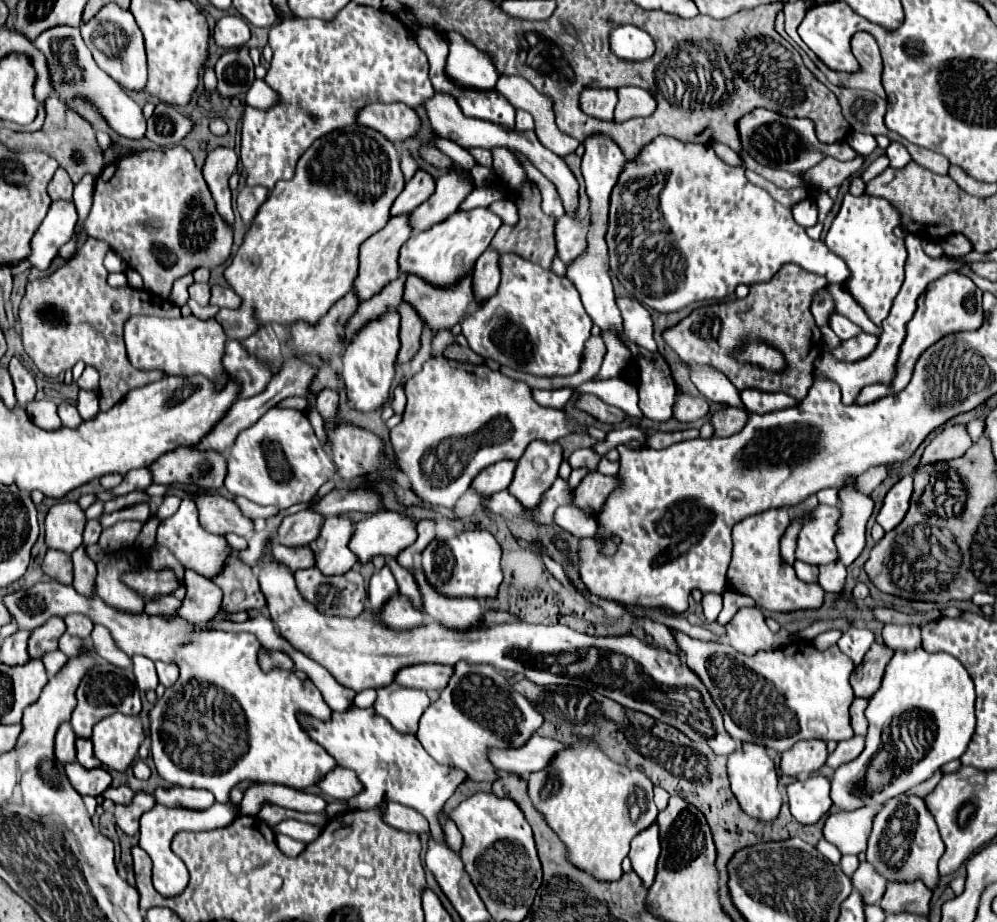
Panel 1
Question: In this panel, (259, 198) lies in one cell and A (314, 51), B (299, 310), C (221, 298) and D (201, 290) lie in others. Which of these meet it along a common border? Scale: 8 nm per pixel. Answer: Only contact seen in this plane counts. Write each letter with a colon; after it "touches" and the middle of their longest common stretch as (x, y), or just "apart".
A: touches (258, 185)
B: touches (258, 208)
C: apart
D: apart

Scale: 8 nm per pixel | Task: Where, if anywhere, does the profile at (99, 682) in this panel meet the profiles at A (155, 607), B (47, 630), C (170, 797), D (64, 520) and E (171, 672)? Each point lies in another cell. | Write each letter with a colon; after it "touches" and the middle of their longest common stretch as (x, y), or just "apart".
A: apart
B: apart
C: apart
D: apart
E: apart

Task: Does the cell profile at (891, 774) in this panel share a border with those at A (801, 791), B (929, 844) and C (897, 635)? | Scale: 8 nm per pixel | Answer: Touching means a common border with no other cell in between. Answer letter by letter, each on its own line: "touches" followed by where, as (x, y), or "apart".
A: touches (829, 792)
B: touches (892, 797)
C: touches (907, 651)

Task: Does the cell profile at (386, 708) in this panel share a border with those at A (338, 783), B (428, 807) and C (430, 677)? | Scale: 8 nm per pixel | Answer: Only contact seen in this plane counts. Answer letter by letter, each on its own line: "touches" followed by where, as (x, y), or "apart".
A: apart
B: touches (390, 723)
C: touches (412, 687)

